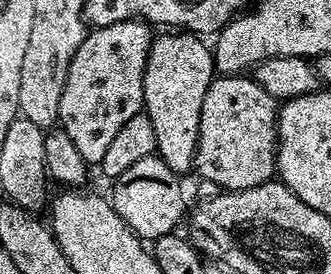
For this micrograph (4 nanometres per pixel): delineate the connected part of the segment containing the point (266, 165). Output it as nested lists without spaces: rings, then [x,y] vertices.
[[[219,74],[211,81],[209,90],[205,90],[205,102],[201,102],[201,120],[199,122],[199,133],[197,134],[197,146],[195,147],[194,171],[200,172],[211,184],[216,184],[216,189],[236,192],[252,188],[258,184],[266,184],[276,175],[275,149],[277,147],[277,101],[274,96],[270,96],[264,88],[247,74]]]

